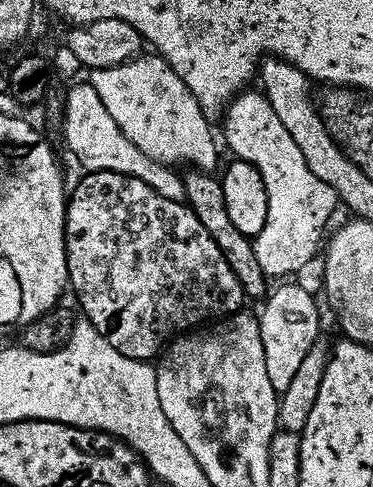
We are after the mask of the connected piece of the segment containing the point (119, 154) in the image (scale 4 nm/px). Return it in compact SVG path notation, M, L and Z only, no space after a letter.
M87 82L73 84L69 88L69 93L65 92L64 112L59 121L61 127L61 136L65 139L65 148L82 164L85 172L118 172L131 178L139 178L139 182L147 182L155 194L163 194L163 198L184 201L185 199L185 182L180 175L176 176L174 169L165 164L155 162L147 158L135 146L123 130L107 114L107 106L103 106L99 94L95 94L95 86Z

